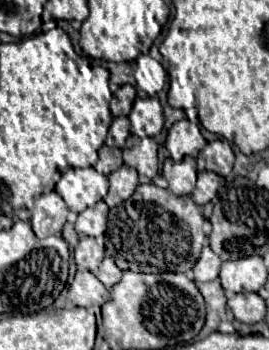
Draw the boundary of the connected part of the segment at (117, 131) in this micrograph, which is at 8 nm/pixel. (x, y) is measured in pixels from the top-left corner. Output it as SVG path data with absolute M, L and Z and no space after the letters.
M115 117L115 119L113 119L113 125L111 125L111 129L109 129L109 133L113 135L115 145L117 145L117 147L123 147L123 145L125 145L125 139L127 139L129 133L131 133L129 117Z

